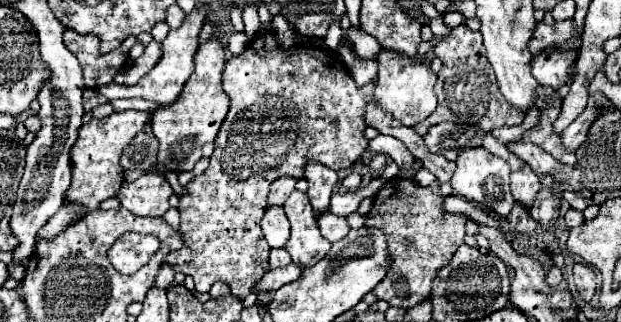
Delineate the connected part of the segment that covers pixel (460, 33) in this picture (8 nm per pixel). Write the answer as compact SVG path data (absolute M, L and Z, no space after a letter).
M460 24L452 30L450 36L442 38L434 46L434 54L442 60L442 72L438 74L438 82L434 86L434 92L438 96L438 108L424 122L414 126L420 136L424 136L428 128L438 122L474 124L486 132L496 126L514 126L522 122L524 112L514 110L498 90L494 70L490 70L490 62L486 60L480 32L472 32L464 24Z

